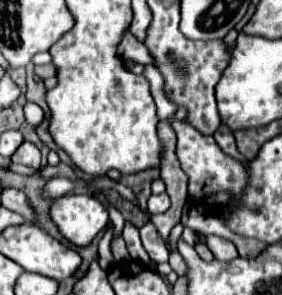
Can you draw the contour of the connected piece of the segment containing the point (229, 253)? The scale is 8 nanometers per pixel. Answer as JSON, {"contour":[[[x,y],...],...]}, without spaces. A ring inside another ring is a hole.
{"contour":[[[208,235],[206,237],[206,245],[210,247],[210,251],[216,255],[216,259],[220,261],[230,261],[234,257],[238,257],[238,251],[234,247],[232,241],[224,239],[224,237],[218,237],[218,235]]]}

